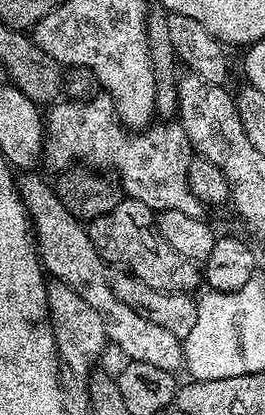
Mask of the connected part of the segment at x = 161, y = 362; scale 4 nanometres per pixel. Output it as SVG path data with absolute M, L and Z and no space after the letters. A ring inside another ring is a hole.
M39 172L20 173L17 185L27 209L27 216L31 219L35 244L39 247L44 271L54 279L69 284L77 292L77 296L85 300L85 304L91 305L98 312L105 324L108 343L112 347L116 346L124 354L124 359L153 364L153 368L178 371L178 366L180 368L184 365L184 343L177 336L173 336L169 328L153 324L153 320L141 316L133 308L129 308L129 304L117 300L111 287L112 275L107 274L108 263L103 261L97 248L93 248L90 233L67 210L56 193L56 187L51 182L47 183L41 175Z

